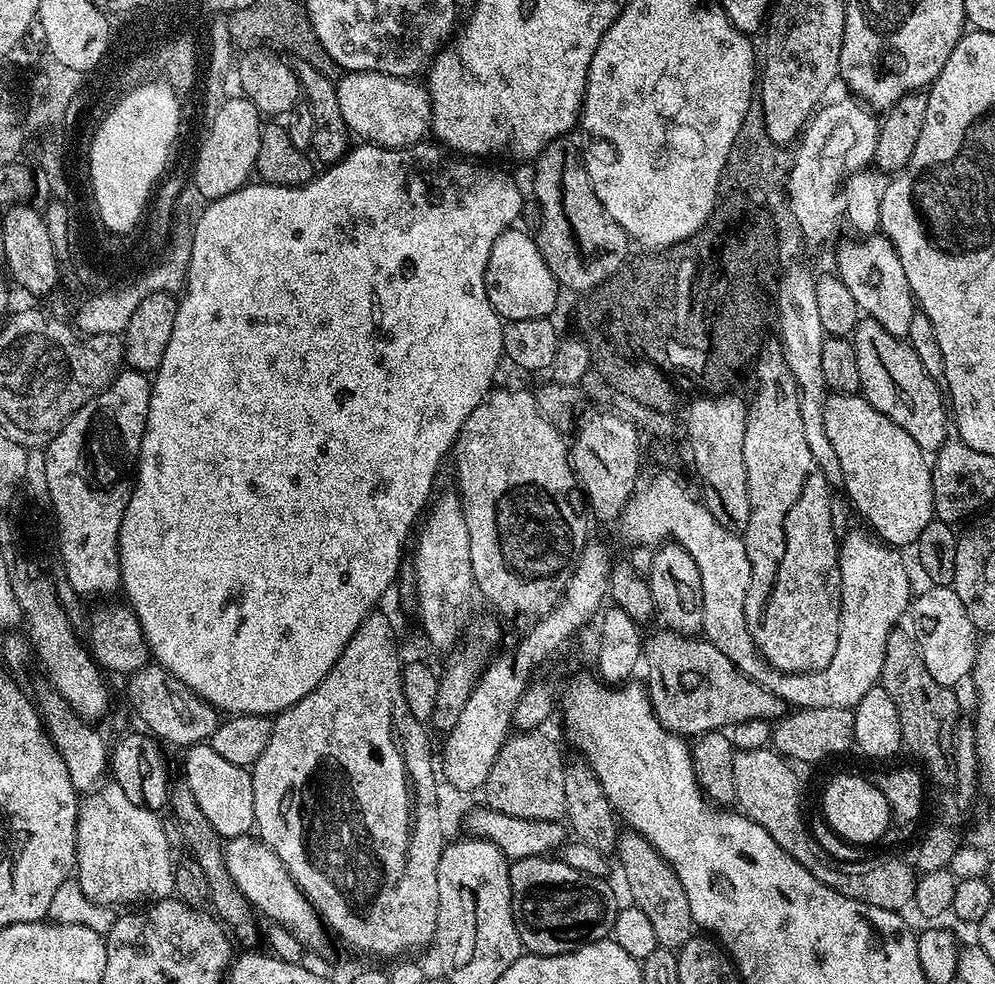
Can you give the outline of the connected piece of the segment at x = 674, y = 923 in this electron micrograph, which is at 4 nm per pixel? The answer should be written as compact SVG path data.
M624 830L619 833L616 841L615 859L620 859L624 867L624 880L628 883L628 896L631 903L642 914L654 929L654 938L662 948L679 950L694 935L694 925L690 914L690 902L686 902L686 890L682 890L682 882L678 874L637 832Z

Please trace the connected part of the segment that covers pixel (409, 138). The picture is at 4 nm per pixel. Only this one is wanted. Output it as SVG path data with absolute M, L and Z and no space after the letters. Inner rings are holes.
M344 72L336 81L336 93L349 133L383 148L410 148L421 143L432 127L432 103L427 87L416 83L420 82L381 72Z

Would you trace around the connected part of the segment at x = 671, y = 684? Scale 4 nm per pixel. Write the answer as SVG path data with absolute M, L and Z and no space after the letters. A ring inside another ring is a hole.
M659 631L643 641L642 660L645 665L648 663L648 701L658 722L668 732L695 738L751 720L777 722L786 715L782 698L746 678L746 674L739 672L734 662L709 640Z

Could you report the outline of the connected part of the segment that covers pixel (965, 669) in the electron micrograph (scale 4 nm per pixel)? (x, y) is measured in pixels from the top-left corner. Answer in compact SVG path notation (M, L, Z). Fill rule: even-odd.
M928 586L924 593L917 595L910 604L911 627L918 646L922 650L922 662L930 670L930 678L942 686L955 689L969 679L976 661L978 630L966 614L966 606L958 599L958 594L951 586Z

